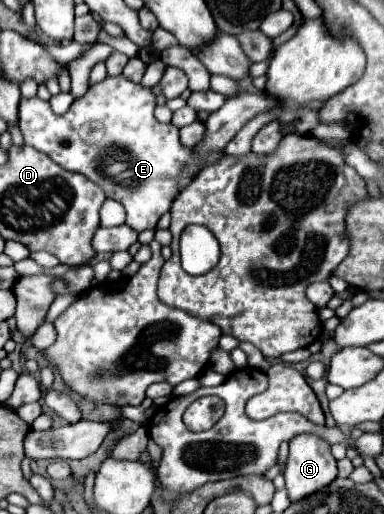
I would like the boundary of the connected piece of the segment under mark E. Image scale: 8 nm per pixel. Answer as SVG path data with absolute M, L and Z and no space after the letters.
M123 75L108 77L90 86L84 98L76 100L64 116L56 116L50 104L40 98L20 100L20 132L24 142L38 152L46 154L52 162L68 172L84 174L96 182L112 200L118 200L126 208L126 224L136 232L156 228L160 216L170 210L176 196L176 180L190 160L190 148L178 140L178 128L172 124L160 124L154 118L154 94L152 90L126 80Z

